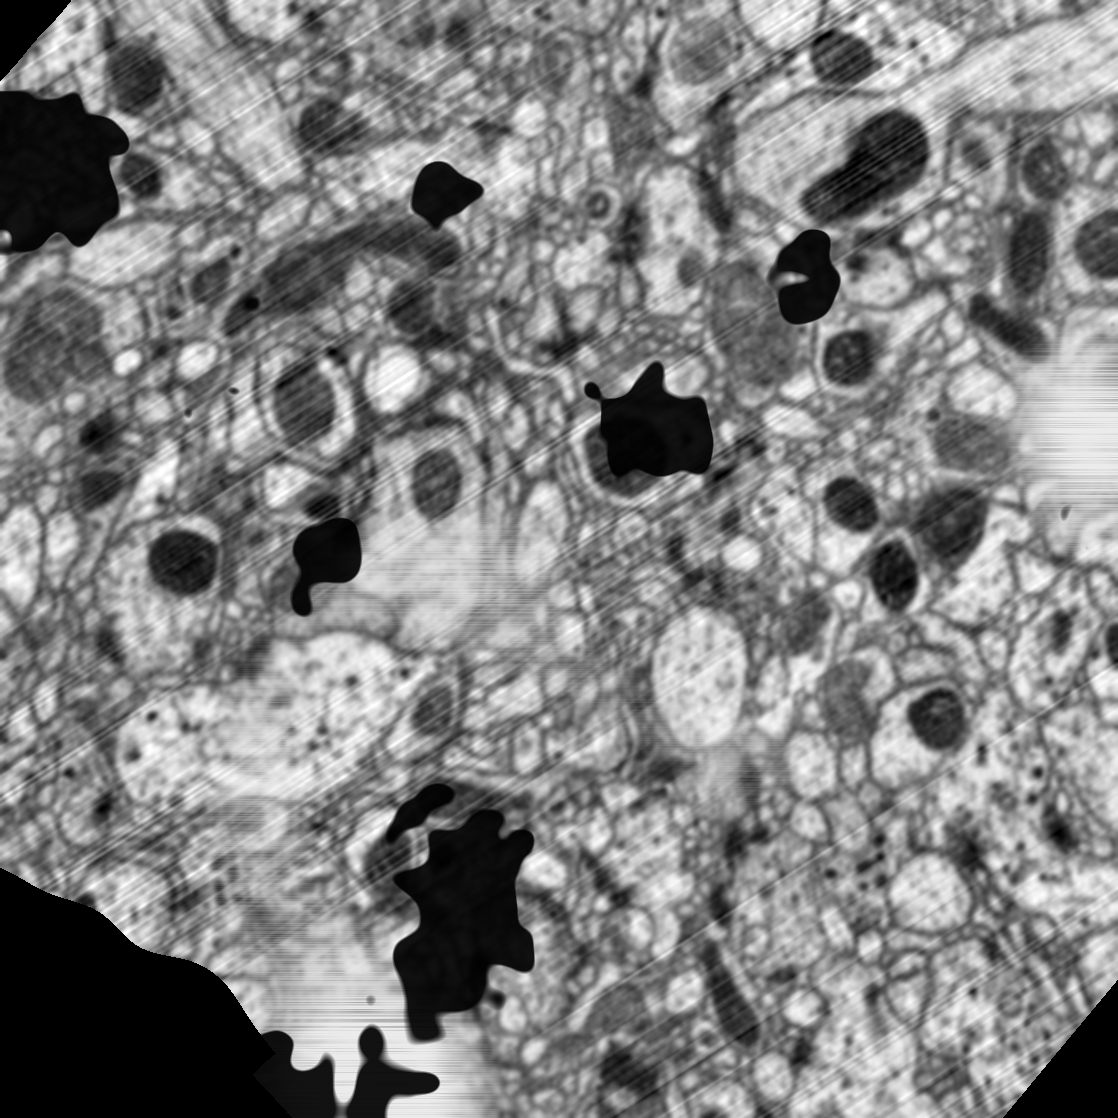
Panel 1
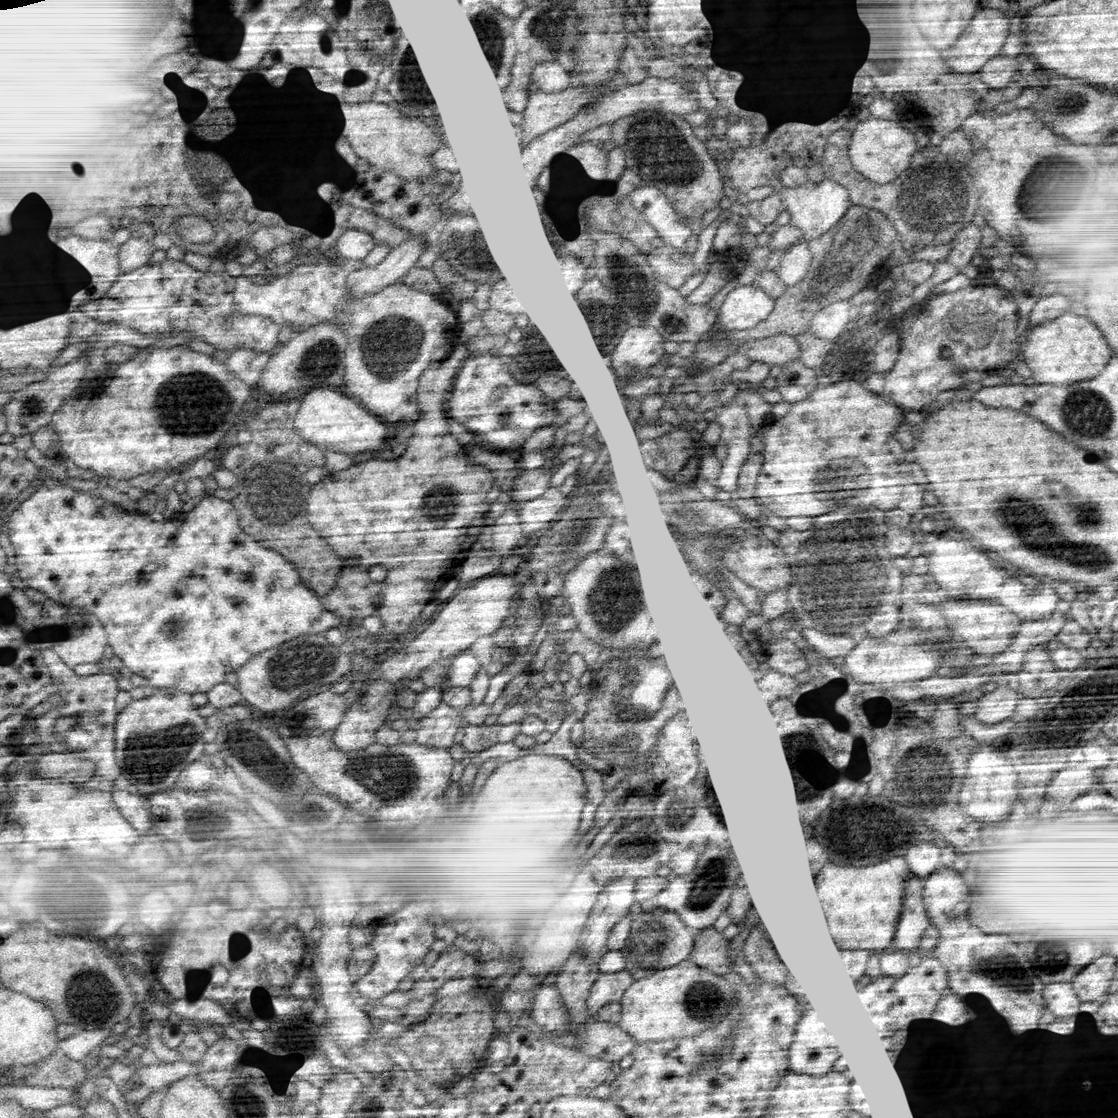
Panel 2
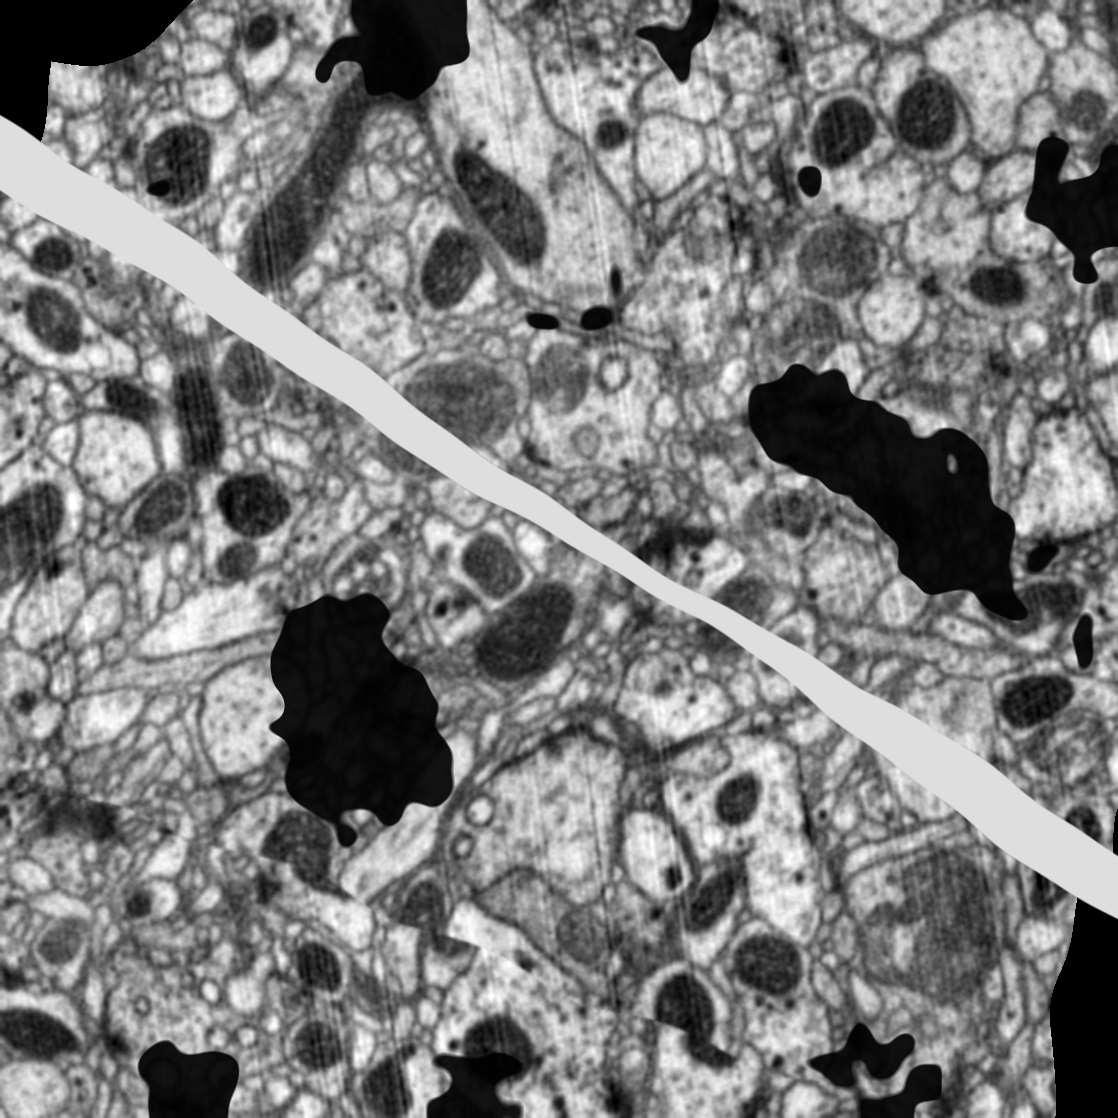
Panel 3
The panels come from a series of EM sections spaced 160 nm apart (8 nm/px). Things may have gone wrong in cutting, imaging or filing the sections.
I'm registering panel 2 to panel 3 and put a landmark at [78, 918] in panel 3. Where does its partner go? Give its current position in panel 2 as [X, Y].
[354, 1041]

